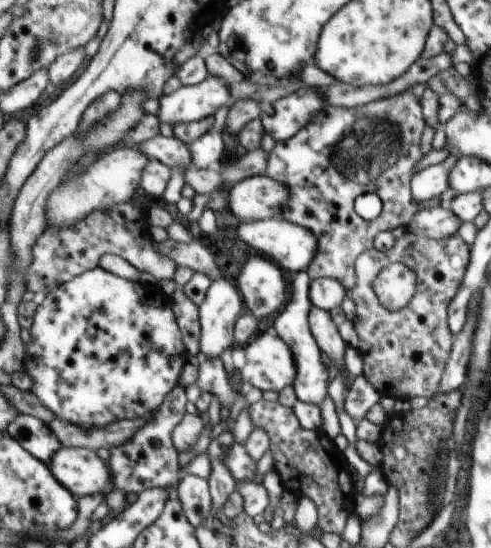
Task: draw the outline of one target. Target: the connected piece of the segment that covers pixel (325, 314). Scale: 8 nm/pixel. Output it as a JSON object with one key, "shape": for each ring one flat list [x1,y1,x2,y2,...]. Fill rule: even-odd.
{"shape":[[313,306,308,315,311,333,315,336,320,350,327,353,331,359,333,374,337,372,344,378,347,385,349,372,344,357,346,356,347,343,343,341,338,327,333,323,330,312]]}

